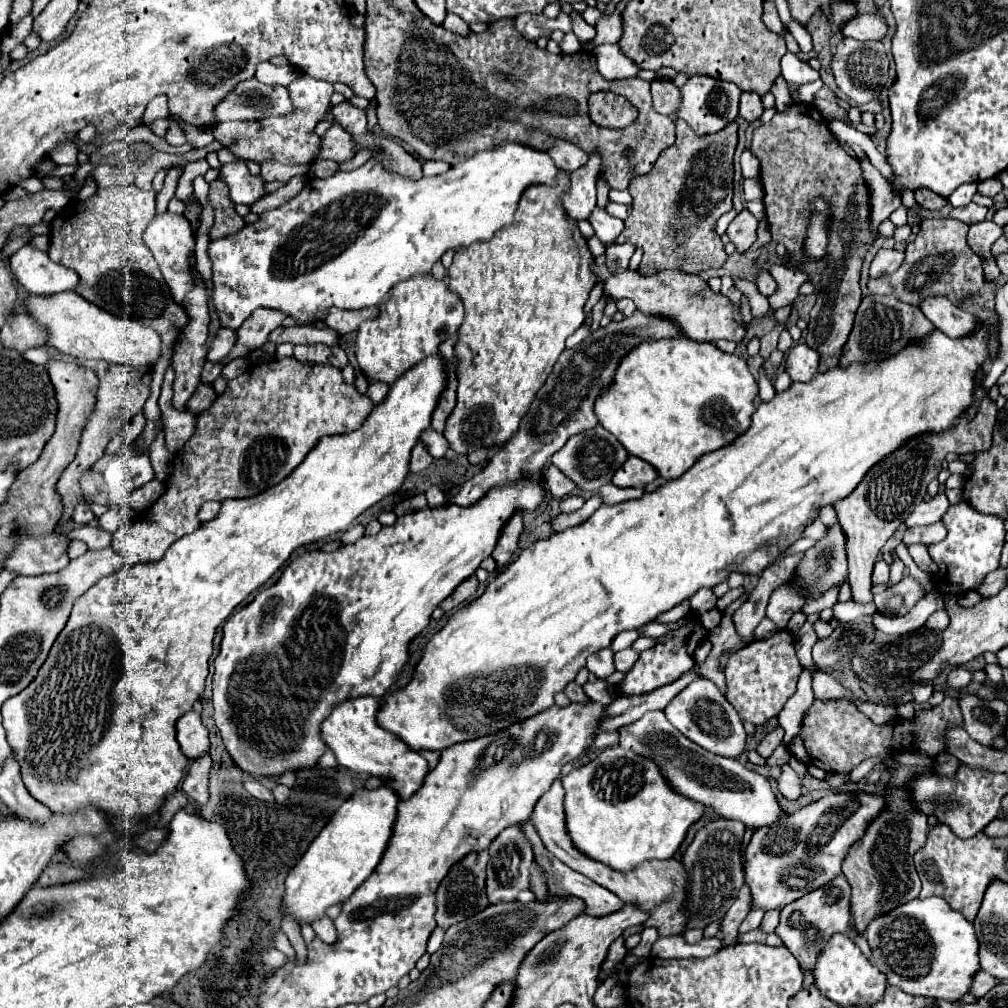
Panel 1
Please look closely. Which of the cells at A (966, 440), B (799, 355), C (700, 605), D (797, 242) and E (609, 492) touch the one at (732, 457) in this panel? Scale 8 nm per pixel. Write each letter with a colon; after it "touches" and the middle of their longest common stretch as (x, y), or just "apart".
A: touches (892, 451)
B: touches (806, 381)
C: touches (700, 588)
D: touches (827, 370)
E: touches (623, 500)

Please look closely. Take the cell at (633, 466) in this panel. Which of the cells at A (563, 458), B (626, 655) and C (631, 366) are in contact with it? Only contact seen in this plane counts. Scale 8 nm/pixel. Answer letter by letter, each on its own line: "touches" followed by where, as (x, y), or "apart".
A: touches (619, 468)
B: apart
C: touches (647, 462)

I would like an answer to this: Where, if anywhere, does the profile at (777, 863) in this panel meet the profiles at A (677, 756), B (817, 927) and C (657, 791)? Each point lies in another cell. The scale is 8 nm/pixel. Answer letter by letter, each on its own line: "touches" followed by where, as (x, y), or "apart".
A: touches (771, 824)
B: touches (810, 892)
C: apart

